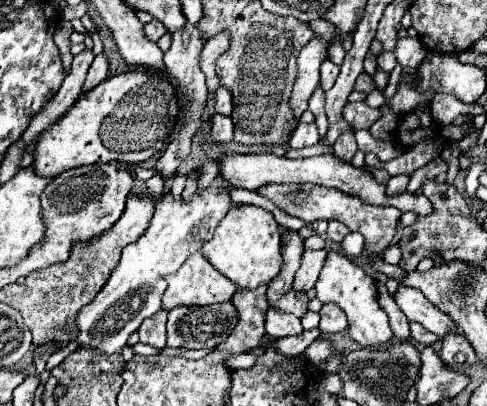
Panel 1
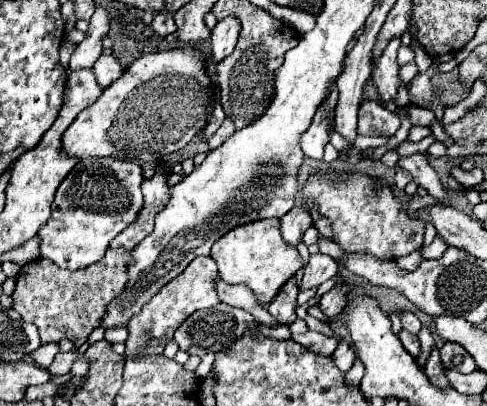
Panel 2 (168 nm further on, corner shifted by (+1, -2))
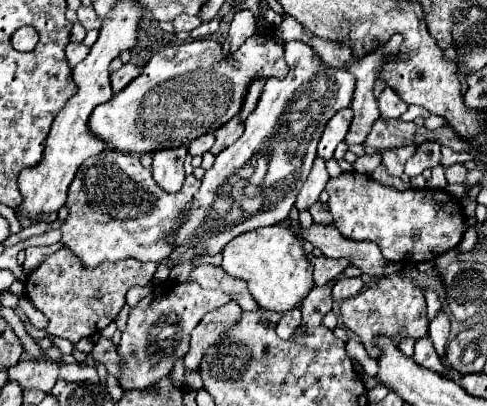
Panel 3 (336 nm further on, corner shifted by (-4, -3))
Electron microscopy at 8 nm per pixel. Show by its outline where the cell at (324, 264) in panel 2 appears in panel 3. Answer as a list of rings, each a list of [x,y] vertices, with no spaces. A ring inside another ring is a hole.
[[[311,258],[313,264],[313,280],[317,286],[325,286],[327,282],[331,282],[337,274],[341,274],[349,264],[341,262],[341,260],[333,260],[333,258]]]

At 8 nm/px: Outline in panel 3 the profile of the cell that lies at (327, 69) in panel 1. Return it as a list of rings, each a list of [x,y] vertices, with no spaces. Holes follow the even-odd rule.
[[[343,108],[339,110],[325,126],[325,132],[319,140],[319,146],[317,146],[317,154],[323,158],[323,160],[329,160],[333,156],[333,150],[335,146],[345,138],[347,130],[349,130],[349,122],[353,118],[353,112],[351,108]]]

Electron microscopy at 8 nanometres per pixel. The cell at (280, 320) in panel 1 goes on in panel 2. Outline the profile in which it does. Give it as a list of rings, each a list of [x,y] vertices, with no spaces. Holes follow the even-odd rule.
[[[216,277],[214,285],[216,285],[216,293],[218,293],[218,297],[220,297],[222,303],[248,311],[258,325],[268,325],[268,327],[278,325],[276,319],[268,313],[266,307],[262,307],[256,301],[256,295],[246,285],[230,285],[230,283],[222,281],[220,277]]]

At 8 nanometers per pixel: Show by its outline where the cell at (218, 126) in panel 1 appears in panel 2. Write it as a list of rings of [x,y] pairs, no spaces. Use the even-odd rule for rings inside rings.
[[[226,117],[226,119],[224,119],[224,123],[220,125],[220,129],[216,131],[216,135],[214,135],[214,137],[208,141],[208,149],[212,151],[212,149],[220,147],[220,145],[222,145],[222,143],[224,143],[224,141],[226,141],[226,139],[232,135],[232,133],[234,133],[234,123],[232,123],[232,121]]]

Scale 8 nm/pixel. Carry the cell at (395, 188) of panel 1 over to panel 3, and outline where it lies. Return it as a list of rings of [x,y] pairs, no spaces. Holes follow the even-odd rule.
[[[425,142],[417,148],[417,154],[405,164],[405,174],[409,178],[419,176],[425,168],[435,168],[441,162],[441,146],[437,142]]]

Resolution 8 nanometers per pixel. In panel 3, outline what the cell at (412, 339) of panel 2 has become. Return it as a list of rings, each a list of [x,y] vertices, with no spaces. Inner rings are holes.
[[[423,336],[423,338],[419,338],[419,340],[415,342],[415,354],[413,354],[413,358],[415,358],[417,364],[421,364],[421,366],[425,366],[425,368],[429,368],[429,370],[433,370],[433,372],[447,374],[445,366],[441,364],[441,360],[439,360],[439,356],[437,356],[437,352],[435,352],[435,348],[433,348],[433,344],[429,342],[427,336]]]

